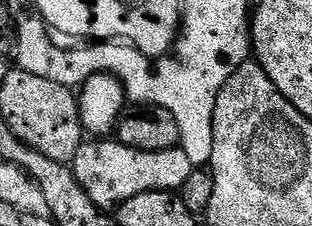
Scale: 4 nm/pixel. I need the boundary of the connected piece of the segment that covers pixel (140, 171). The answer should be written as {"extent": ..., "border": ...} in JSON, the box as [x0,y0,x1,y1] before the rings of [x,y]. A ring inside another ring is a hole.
{"extent":[72,138,195,210],"border":[[[90,138],[76,150],[72,161],[74,177],[82,186],[84,192],[96,202],[96,206],[103,210],[117,209],[128,198],[136,198],[136,194],[145,192],[173,192],[177,193],[188,182],[188,174],[192,174],[195,164],[188,162],[188,154],[184,154],[181,146],[160,150],[159,152],[149,152],[148,150],[136,150],[118,143],[114,138]]]}

